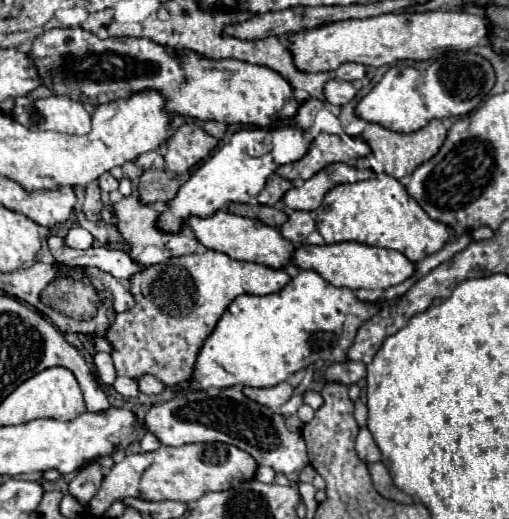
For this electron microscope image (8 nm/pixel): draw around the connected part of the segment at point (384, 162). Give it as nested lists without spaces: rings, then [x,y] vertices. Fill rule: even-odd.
[[[438,119],[430,121],[426,127],[414,131],[414,133],[396,133],[378,123],[368,123],[368,127],[362,133],[362,139],[370,146],[371,153],[360,158],[356,166],[360,169],[372,169],[376,174],[385,172],[390,177],[402,179],[438,153],[438,149],[442,147],[442,143],[446,139],[446,129],[444,129],[442,121],[438,121]]]

